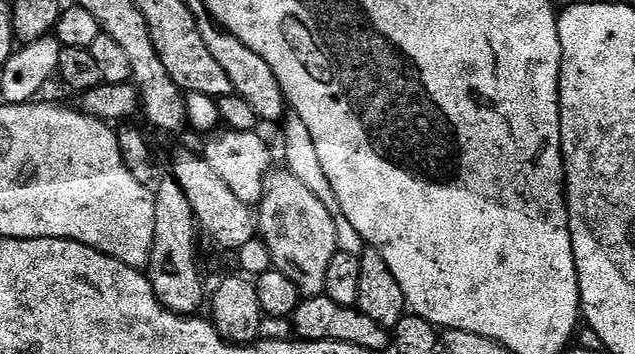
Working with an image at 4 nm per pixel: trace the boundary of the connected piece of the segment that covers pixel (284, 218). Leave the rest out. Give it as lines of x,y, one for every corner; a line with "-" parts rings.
286,169
274,170
268,171
262,180
262,197
255,216
268,263
296,285
300,293
308,293
309,286
315,286
314,293
324,295
329,262
339,251
336,217

